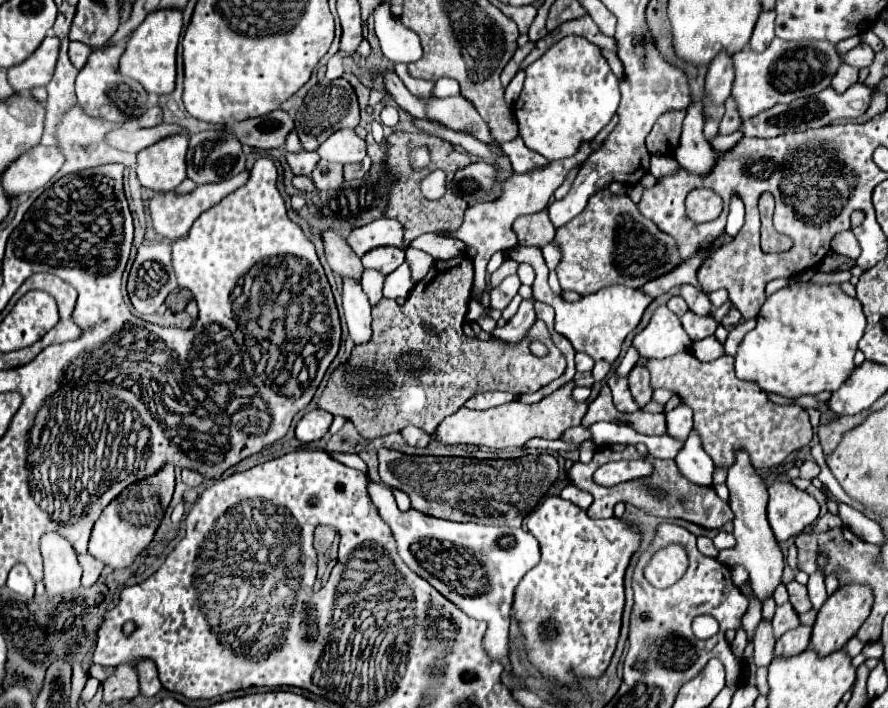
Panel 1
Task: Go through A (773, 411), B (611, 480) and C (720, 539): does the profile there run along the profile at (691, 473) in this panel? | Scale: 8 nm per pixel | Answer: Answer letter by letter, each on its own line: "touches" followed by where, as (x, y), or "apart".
A: touches (704, 448)
B: apart
C: apart

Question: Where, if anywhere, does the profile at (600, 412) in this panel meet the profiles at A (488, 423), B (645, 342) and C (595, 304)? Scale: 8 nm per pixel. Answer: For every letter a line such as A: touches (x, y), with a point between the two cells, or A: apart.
A: touches (585, 414)
B: apart
C: apart

